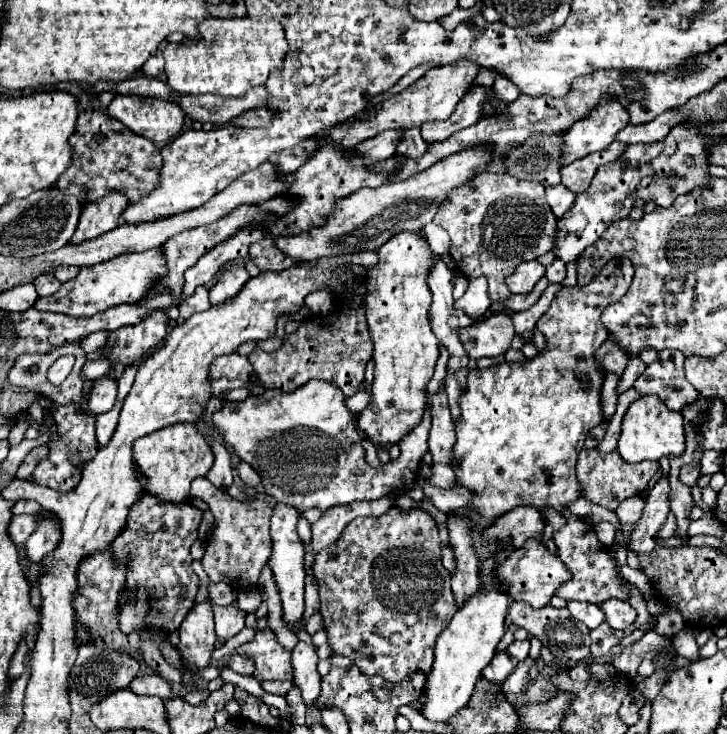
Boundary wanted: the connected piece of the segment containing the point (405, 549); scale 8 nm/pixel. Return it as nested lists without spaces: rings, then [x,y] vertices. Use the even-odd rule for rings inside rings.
[[[392,505],[380,517],[356,517],[346,525],[332,549],[316,555],[312,569],[320,591],[320,615],[332,653],[350,657],[364,675],[378,675],[386,681],[402,681],[416,673],[416,669],[428,673],[436,637],[448,627],[458,607],[452,597],[450,575],[442,565],[436,521],[424,509],[412,507],[410,511],[402,511]]]

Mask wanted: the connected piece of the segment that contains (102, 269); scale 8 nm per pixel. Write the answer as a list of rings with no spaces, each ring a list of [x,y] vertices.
[[[152,249],[144,253],[128,253],[128,255],[102,261],[98,265],[80,267],[80,273],[76,275],[76,279],[62,283],[62,287],[54,295],[40,297],[34,309],[62,313],[70,317],[92,317],[116,305],[140,301],[140,297],[152,287],[152,281],[164,275],[164,269],[166,269],[164,255],[160,253],[160,249]]]

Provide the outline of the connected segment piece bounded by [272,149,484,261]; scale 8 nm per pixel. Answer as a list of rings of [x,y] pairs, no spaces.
[[[464,149],[464,153],[456,153],[456,157],[446,157],[436,165],[428,167],[422,173],[416,173],[404,181],[384,183],[378,189],[360,189],[346,199],[336,203],[336,213],[328,223],[320,229],[310,229],[308,233],[300,233],[294,237],[272,237],[280,251],[288,253],[296,261],[312,261],[316,257],[328,255],[344,255],[354,251],[368,251],[382,247],[390,237],[402,231],[416,231],[430,223],[440,209],[440,201],[444,201],[446,193],[452,187],[460,187],[468,183],[480,165],[484,165],[484,149]]]

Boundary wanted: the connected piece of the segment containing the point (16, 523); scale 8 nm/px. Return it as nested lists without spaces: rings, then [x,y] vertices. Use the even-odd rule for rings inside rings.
[[[14,515],[8,523],[8,535],[16,545],[24,545],[24,541],[34,533],[36,519],[32,515]]]

